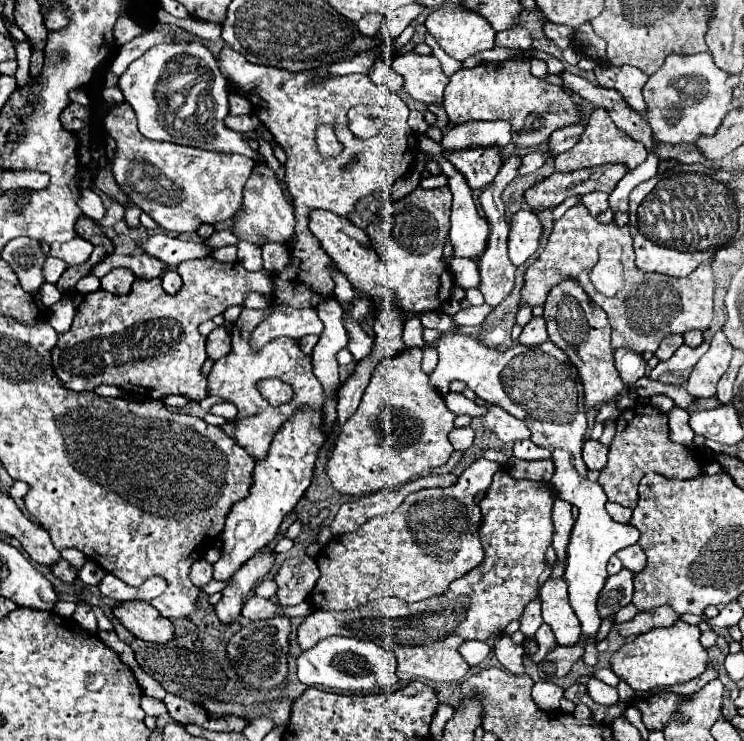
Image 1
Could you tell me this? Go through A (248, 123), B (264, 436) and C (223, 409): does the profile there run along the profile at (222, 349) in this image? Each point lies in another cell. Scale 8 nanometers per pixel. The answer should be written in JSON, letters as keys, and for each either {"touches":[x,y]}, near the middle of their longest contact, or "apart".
{"A":"apart","B":{"touches":[230,347]},"C":"apart"}

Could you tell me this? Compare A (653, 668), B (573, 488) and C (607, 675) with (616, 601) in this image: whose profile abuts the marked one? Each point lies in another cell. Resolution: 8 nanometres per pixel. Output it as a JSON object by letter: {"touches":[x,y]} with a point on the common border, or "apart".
{"A":"apart","B":{"touches":[598,597]},"C":"apart"}

